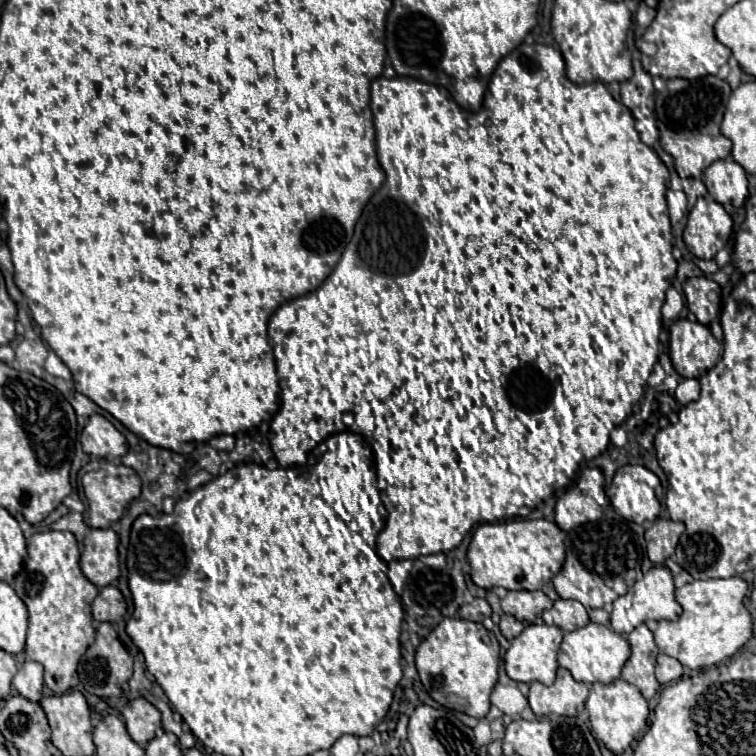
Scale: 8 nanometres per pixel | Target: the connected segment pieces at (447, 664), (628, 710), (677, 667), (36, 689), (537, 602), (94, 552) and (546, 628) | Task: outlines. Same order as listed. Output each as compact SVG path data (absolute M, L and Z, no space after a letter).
M446 617L420 641L416 669L434 701L472 717L484 717L490 709L490 691L498 681L498 641L481 623Z
M616 679L612 683L594 683L586 701L586 709L588 709L590 725L594 727L594 733L616 755L630 747L636 735L646 727L646 719L648 719L646 699L634 685L626 683L624 679Z
M660 653L658 655L658 663L656 663L656 679L660 685L666 685L666 683L672 683L676 679L680 679L684 673L684 667L680 665L680 661Z
M26 661L24 667L14 675L12 685L16 687L16 691L24 699L38 703L40 697L42 697L42 687L44 687L42 665L40 663L34 663L34 661Z
M541 590L508 591L508 595L502 599L504 613L524 623L534 623L544 609L550 609L552 606L553 602Z
M90 529L84 537L80 569L96 587L112 585L120 575L118 535L112 529Z
M528 625L518 637L512 639L506 655L504 655L504 669L506 675L514 681L522 681L522 683L530 683L530 681L540 681L544 685L554 683L556 677L556 669L558 669L558 661L556 661L556 653L558 647L562 643L562 631L558 627L550 627L550 625Z

